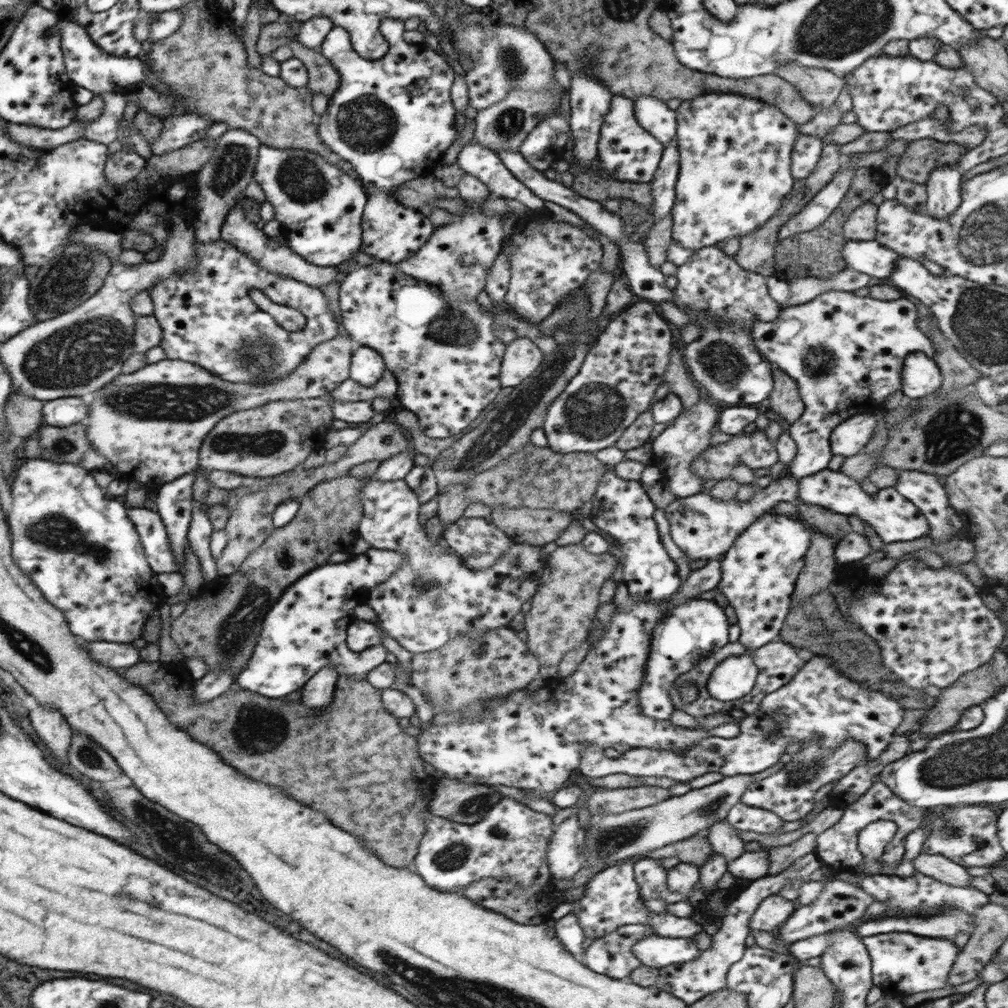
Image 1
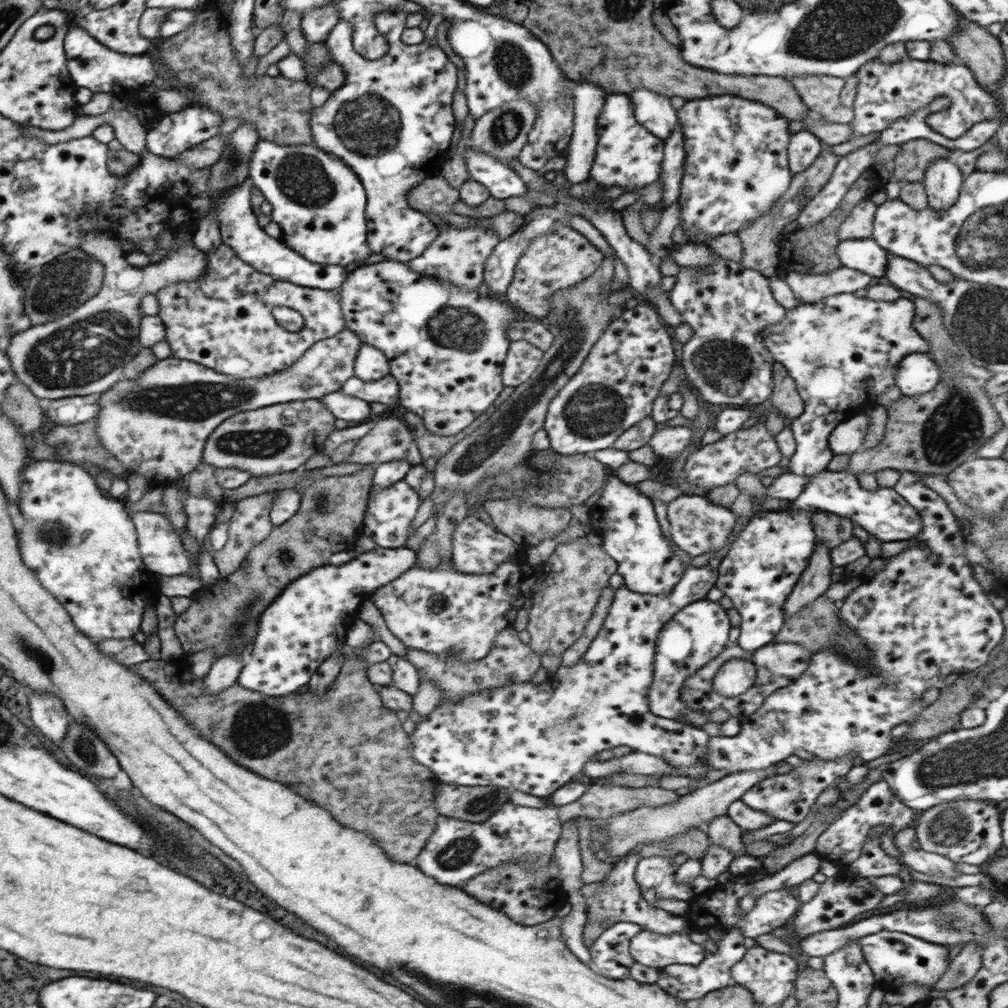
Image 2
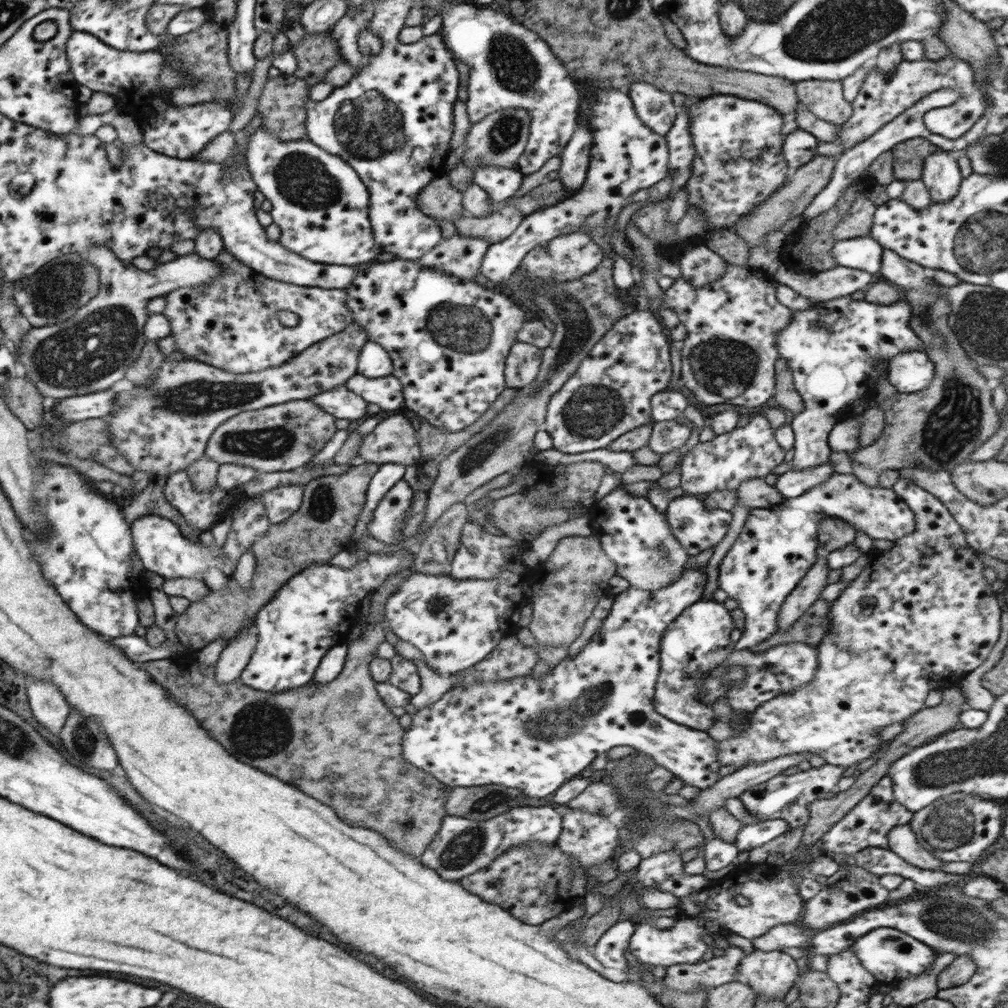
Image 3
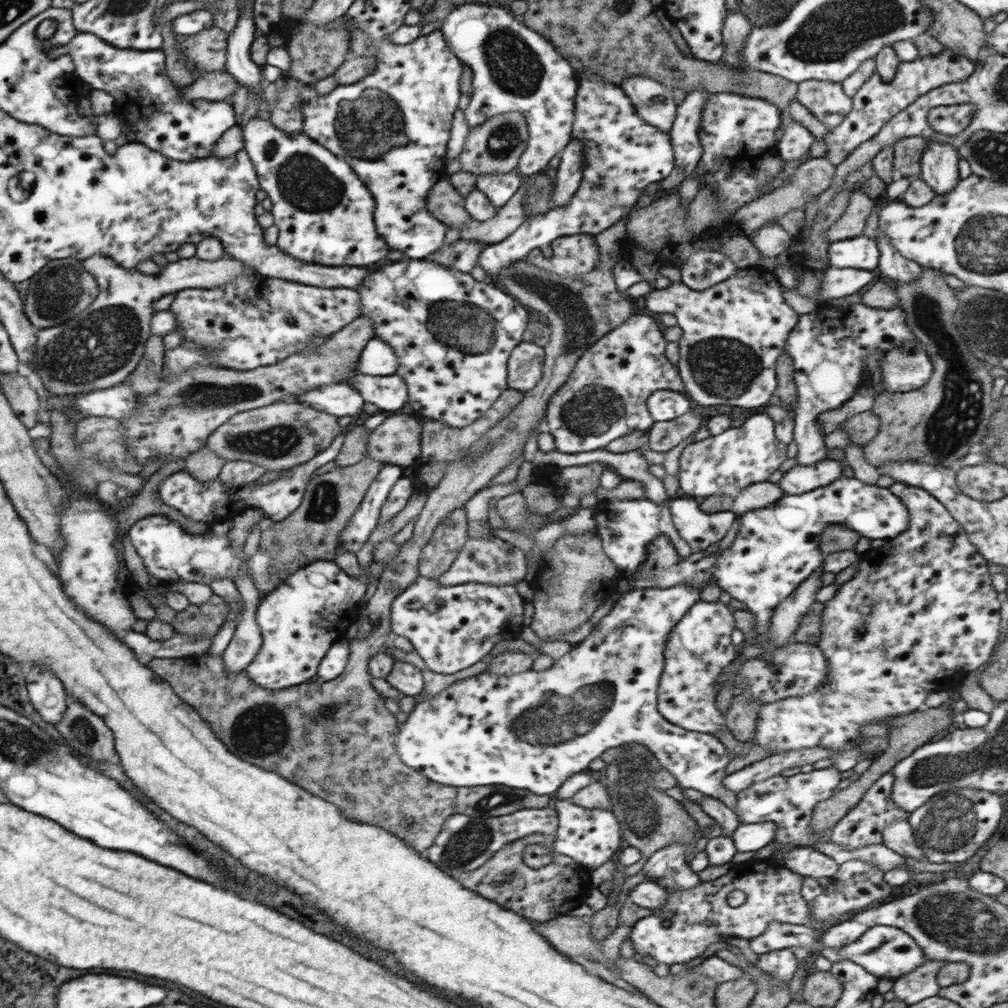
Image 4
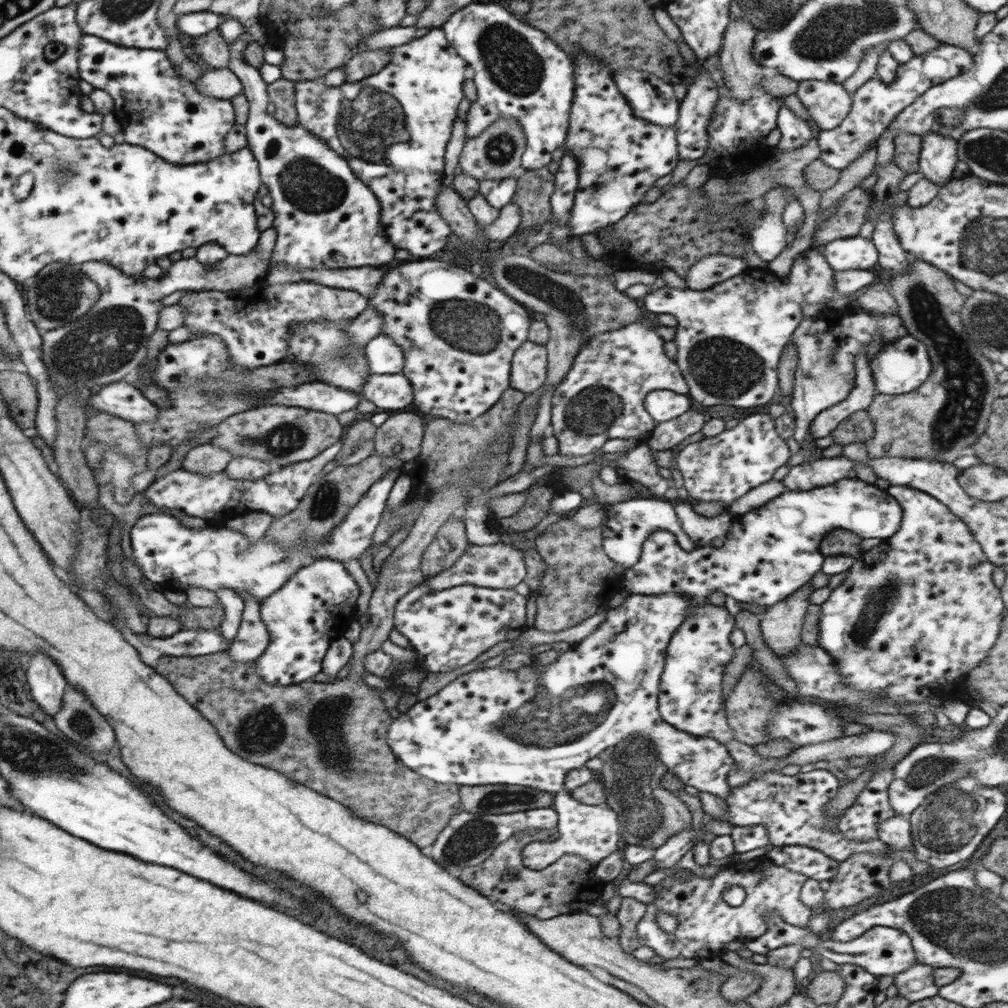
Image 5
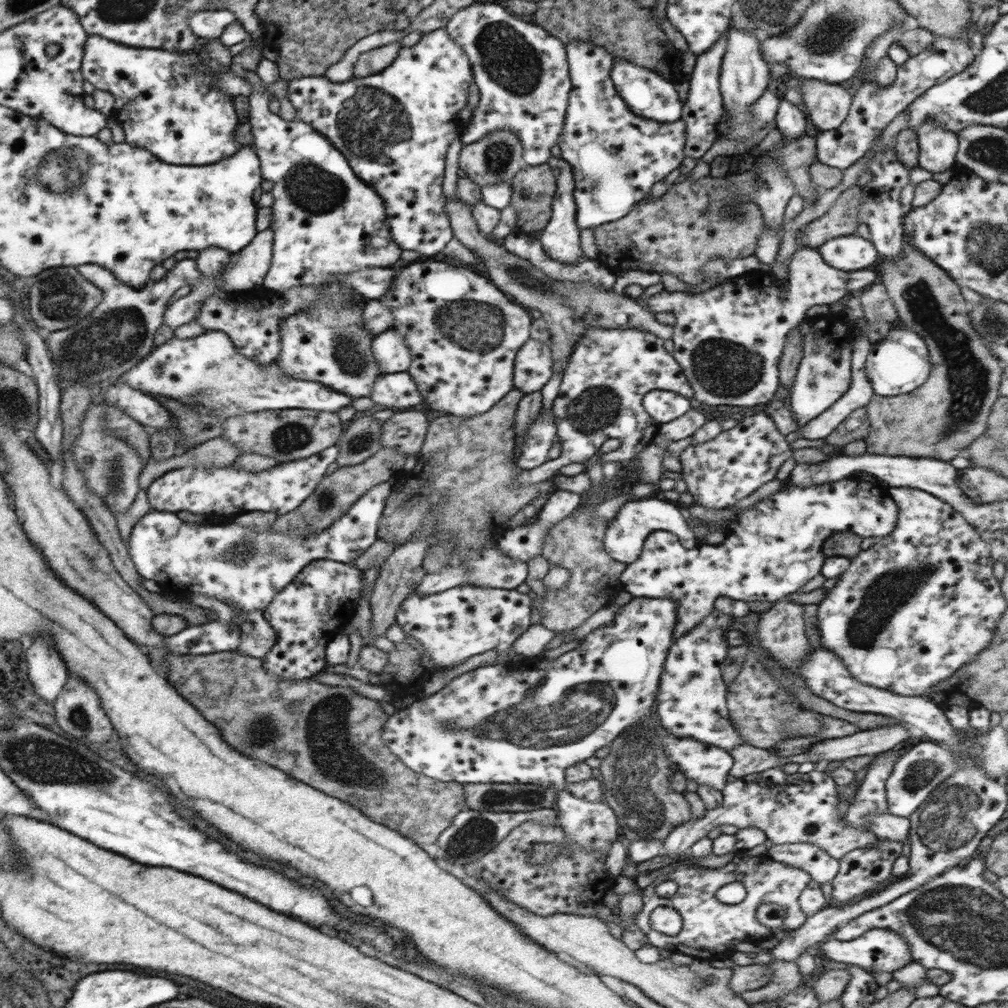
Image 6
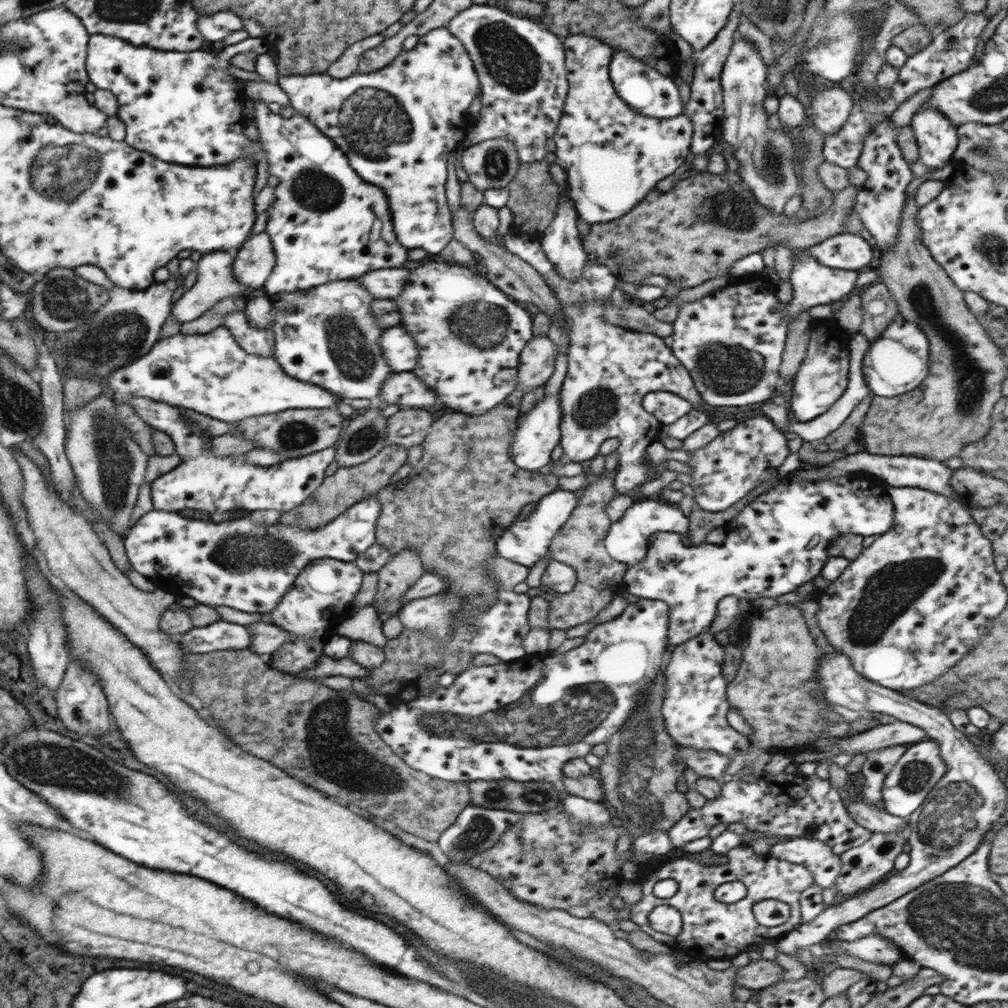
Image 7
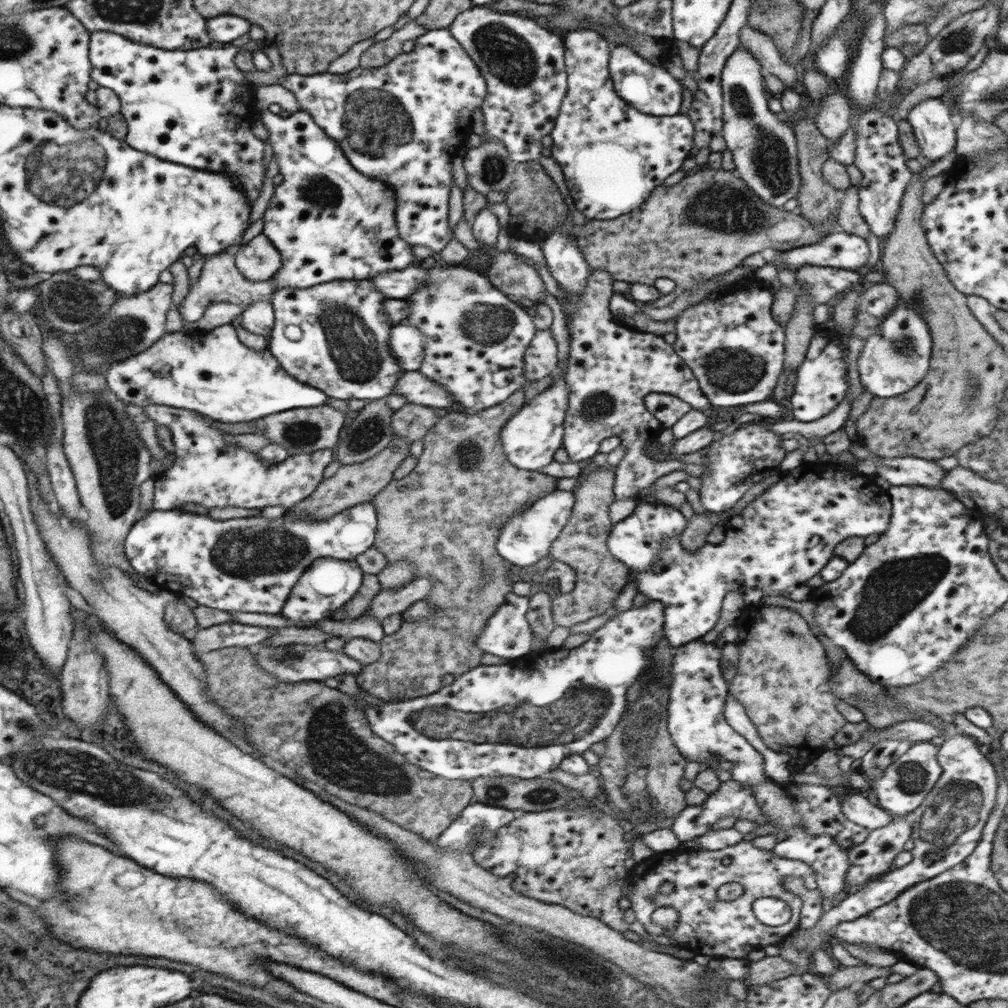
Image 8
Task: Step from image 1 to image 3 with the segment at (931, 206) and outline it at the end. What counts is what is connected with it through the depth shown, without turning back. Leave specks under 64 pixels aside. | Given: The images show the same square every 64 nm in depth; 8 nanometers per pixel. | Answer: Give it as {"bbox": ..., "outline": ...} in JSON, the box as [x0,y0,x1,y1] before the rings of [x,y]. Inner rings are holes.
{"bbox":[921,148,963,203],"outline":[[[938,148],[924,160],[921,180],[930,192],[932,203],[948,202],[958,193],[963,180],[959,170],[959,161],[950,157],[950,151]]]}

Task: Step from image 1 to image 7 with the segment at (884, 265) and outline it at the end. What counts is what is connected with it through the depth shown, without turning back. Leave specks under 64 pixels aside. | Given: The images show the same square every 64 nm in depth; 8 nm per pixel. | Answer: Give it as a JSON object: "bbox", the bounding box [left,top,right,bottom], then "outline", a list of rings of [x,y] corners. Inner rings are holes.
{"bbox":[804,234,878,271],"outline":[[[838,234],[804,249],[806,254],[816,258],[820,264],[842,270],[860,271],[875,264],[878,253],[868,245],[861,235]]]}

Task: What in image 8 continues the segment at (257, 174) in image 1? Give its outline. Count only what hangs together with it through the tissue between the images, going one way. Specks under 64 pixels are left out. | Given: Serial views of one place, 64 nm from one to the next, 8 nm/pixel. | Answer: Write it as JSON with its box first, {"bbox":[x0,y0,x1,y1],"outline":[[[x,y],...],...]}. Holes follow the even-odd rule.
{"bbox":[260,108,421,289],"outline":[[[264,108],[260,112],[260,121],[262,121],[266,129],[268,129],[267,141],[271,143],[273,148],[272,158],[275,157],[278,159],[278,165],[280,167],[279,174],[284,177],[282,183],[275,187],[274,194],[272,194],[272,198],[270,198],[270,202],[268,202],[268,208],[266,208],[266,212],[263,216],[263,234],[272,242],[272,245],[276,247],[282,259],[282,268],[278,268],[278,272],[270,278],[276,283],[276,289],[284,287],[308,288],[338,279],[366,280],[374,278],[374,276],[378,276],[382,274],[382,272],[404,270],[404,268],[421,263],[420,260],[414,257],[412,247],[400,237],[395,215],[397,197],[394,190],[392,190],[392,186],[388,186],[388,184],[384,184],[384,182],[380,182],[380,180],[374,180],[374,178],[370,178],[370,176],[364,176],[364,174],[357,172],[353,166],[350,165],[350,162],[347,160],[347,157],[338,146],[337,142],[331,139],[324,130],[314,122],[312,115],[308,114],[306,111],[300,110],[289,117],[283,118],[269,111],[268,108]]]}

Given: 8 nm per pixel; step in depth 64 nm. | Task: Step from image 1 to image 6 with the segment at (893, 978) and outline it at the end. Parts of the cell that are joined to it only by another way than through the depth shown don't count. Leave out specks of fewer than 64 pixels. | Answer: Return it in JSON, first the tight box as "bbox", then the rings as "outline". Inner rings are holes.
{"bbox":[819,928,913,973],"outline":[[[880,928],[868,930],[868,932],[854,940],[829,940],[822,943],[819,950],[822,957],[826,960],[845,962],[862,967],[863,969],[869,968],[870,972],[872,969],[892,973],[894,970],[902,968],[902,965],[913,961],[912,952],[910,952],[906,940],[900,938],[896,932],[881,930]]]}

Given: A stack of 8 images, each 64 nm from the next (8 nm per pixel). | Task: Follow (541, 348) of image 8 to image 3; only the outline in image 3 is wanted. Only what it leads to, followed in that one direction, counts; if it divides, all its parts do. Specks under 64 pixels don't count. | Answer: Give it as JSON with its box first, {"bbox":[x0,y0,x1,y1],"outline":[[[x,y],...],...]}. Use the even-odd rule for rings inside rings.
{"bbox":[505,340,543,389],"outline":[[[517,340],[505,360],[506,386],[518,389],[532,384],[540,370],[542,355],[543,349]]]}

